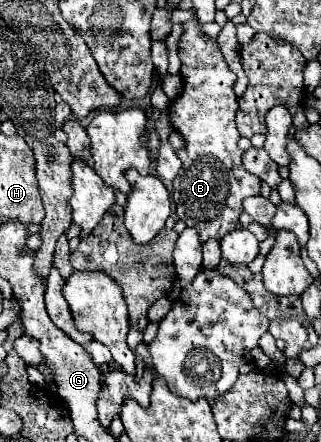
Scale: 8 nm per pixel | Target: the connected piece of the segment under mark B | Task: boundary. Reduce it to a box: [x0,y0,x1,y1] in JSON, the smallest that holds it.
[171,21,259,243]

